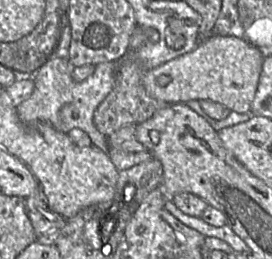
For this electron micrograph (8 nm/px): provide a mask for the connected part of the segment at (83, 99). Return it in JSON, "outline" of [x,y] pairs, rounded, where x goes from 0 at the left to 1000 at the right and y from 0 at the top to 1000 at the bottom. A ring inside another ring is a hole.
{"outline":[[[199,197],[195,212],[176,228],[176,236],[154,251],[125,286],[114,293],[85,293],[114,297],[121,305],[125,347],[114,371],[74,398],[74,405],[63,413],[63,440],[74,467],[88,479],[165,471],[195,486],[206,502],[243,517],[250,517],[268,498],[305,502],[331,529],[342,564],[397,595],[397,541],[353,494],[342,467],[342,448],[357,413],[397,371],[423,328],[426,259],[430,239],[364,243],[349,251],[349,274],[335,293],[298,317],[276,317],[265,301],[265,282],[276,255],[254,236],[250,224],[206,220]],[[239,402],[261,402],[272,413],[268,452],[261,459],[221,463],[221,425]]]}

